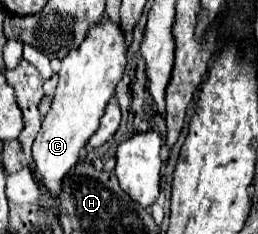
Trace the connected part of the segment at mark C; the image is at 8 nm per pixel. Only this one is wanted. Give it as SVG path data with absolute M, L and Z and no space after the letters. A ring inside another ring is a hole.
M112 20L98 22L92 32L84 38L78 50L68 52L62 60L62 70L58 72L58 88L52 100L50 112L42 120L42 128L32 144L34 174L40 176L36 208L40 212L50 212L52 204L60 196L64 176L78 164L80 150L88 144L92 134L100 124L100 116L108 100L114 96L114 88L120 82L126 66L126 38L120 32L118 24Z

